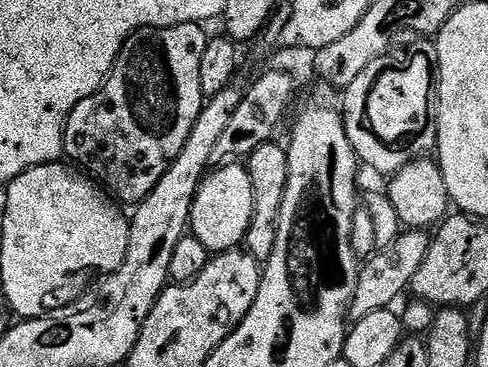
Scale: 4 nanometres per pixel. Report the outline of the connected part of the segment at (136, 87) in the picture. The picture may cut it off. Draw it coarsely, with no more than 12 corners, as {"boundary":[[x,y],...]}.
{"boundary":[[201,24],[137,29],[68,115],[119,202],[164,179],[204,104]]}

